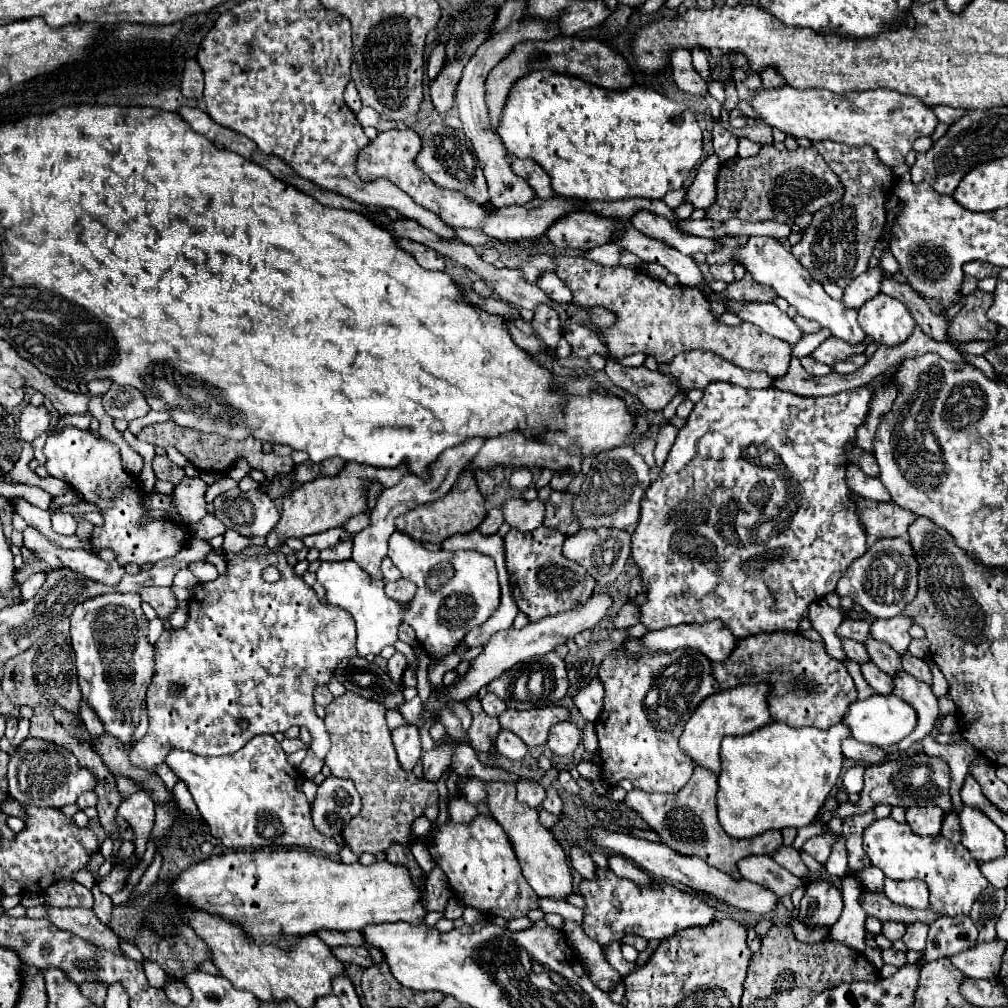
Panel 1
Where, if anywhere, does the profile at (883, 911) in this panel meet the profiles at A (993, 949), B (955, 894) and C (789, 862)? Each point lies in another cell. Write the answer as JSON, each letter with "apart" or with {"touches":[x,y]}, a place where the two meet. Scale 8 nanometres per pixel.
{"A":"apart","B":{"touches":[933,912]},"C":"apart"}

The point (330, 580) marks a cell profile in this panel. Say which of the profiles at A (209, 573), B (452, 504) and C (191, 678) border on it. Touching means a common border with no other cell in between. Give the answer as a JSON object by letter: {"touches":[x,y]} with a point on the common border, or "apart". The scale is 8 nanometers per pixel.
{"A":"apart","B":{"touches":[408,535]},"C":{"touches":[349,618]}}

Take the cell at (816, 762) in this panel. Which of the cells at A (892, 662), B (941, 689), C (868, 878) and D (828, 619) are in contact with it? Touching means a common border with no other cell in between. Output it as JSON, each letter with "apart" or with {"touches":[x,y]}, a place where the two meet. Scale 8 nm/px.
{"A":"apart","B":"apart","C":"apart","D":"apart"}

